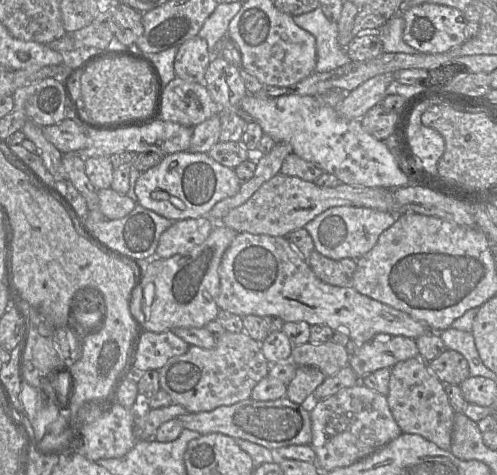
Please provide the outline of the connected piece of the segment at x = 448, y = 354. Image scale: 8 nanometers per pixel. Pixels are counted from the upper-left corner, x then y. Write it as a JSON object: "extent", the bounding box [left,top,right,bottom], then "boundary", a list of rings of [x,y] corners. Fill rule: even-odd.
{"extent":[428,350,470,385],"boundary":[[[445,350],[428,367],[443,384],[460,385],[470,377],[467,360],[454,350]]]}

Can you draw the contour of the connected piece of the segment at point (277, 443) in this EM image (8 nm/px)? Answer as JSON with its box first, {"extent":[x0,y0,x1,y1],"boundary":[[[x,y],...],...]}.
{"extent":[178,396,312,450],"boundary":[[[286,396],[269,401],[257,401],[250,397],[233,405],[220,406],[211,411],[187,412],[178,419],[184,428],[197,431],[201,435],[221,433],[234,439],[247,440],[270,450],[290,445],[310,445],[312,441],[310,404],[296,404]]]}

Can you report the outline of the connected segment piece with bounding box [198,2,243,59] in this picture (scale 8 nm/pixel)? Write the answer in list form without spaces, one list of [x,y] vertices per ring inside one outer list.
[[[242,2],[218,3],[213,13],[205,20],[198,36],[206,40],[211,59],[215,44],[227,36],[229,23],[242,5]]]

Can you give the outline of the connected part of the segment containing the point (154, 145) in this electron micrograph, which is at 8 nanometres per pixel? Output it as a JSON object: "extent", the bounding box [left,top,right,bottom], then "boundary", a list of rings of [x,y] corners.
{"extent":[77,119,193,160],"boundary":[[[158,119],[143,127],[129,127],[113,131],[96,131],[87,129],[88,145],[86,148],[77,152],[79,152],[79,155],[86,160],[90,157],[110,157],[115,153],[123,151],[156,152],[163,155],[188,151],[190,149],[192,128],[193,127],[187,127],[175,122]]]}

